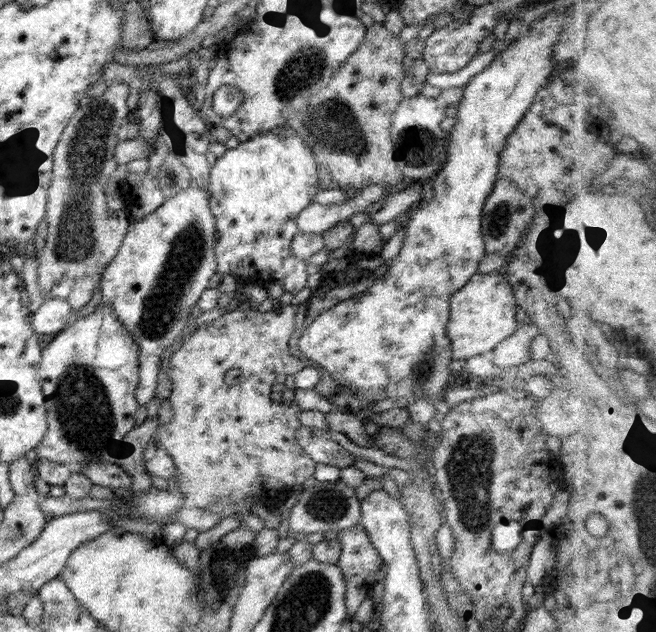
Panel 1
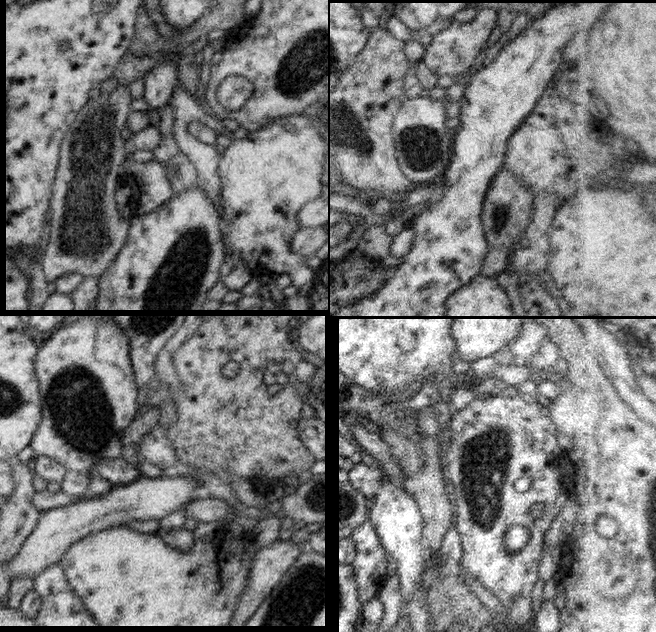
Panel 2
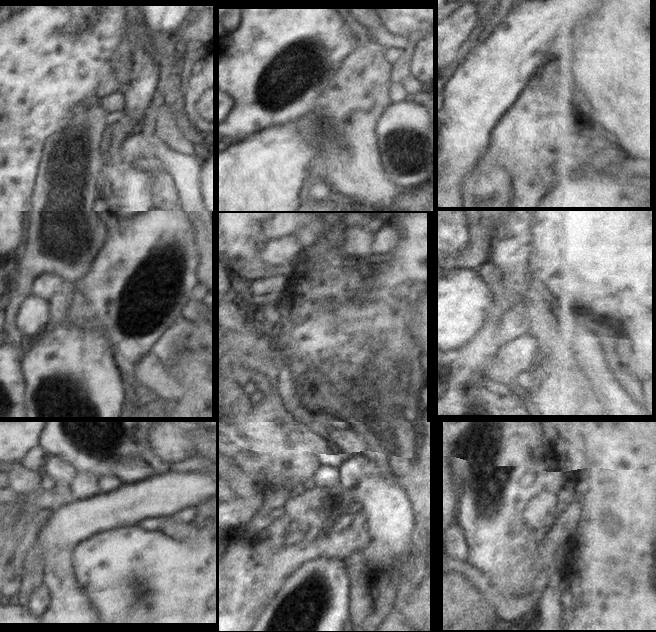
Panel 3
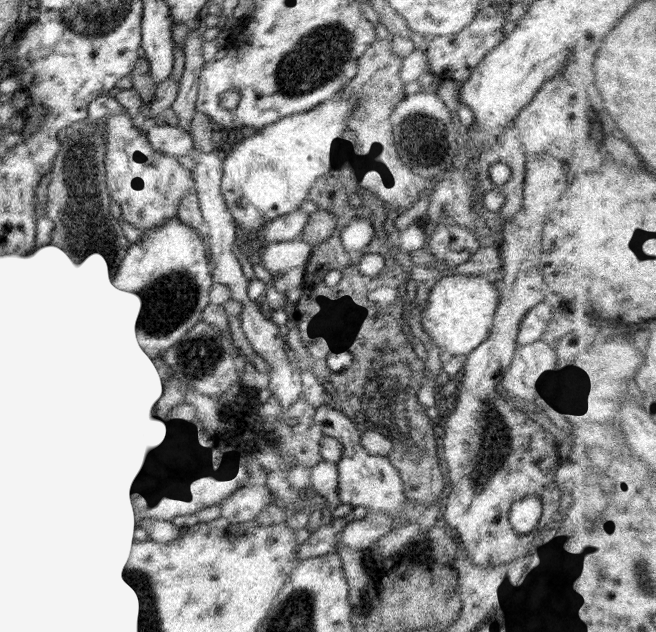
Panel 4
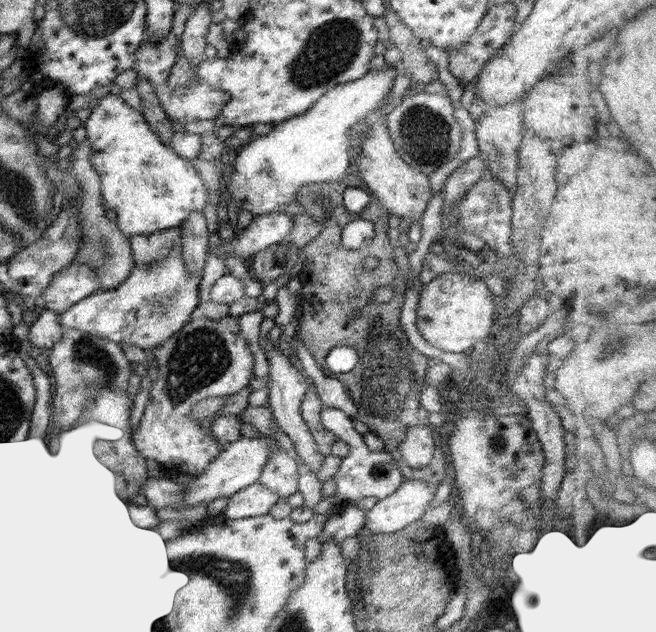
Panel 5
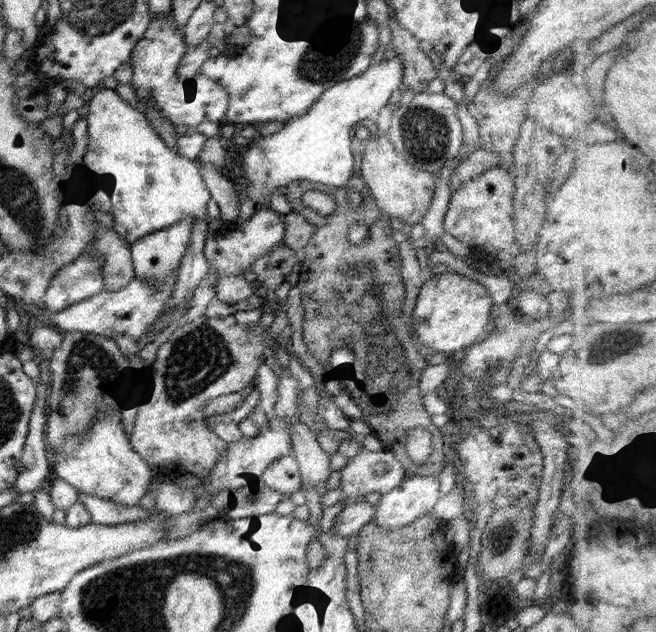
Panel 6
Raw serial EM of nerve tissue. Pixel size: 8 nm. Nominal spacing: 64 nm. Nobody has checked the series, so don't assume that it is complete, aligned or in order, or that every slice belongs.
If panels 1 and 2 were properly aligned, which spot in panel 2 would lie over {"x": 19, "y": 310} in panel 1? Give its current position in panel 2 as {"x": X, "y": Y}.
{"x": 25, "y": 303}

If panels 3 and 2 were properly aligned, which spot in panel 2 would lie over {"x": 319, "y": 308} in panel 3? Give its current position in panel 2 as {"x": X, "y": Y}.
{"x": 341, "y": 309}

